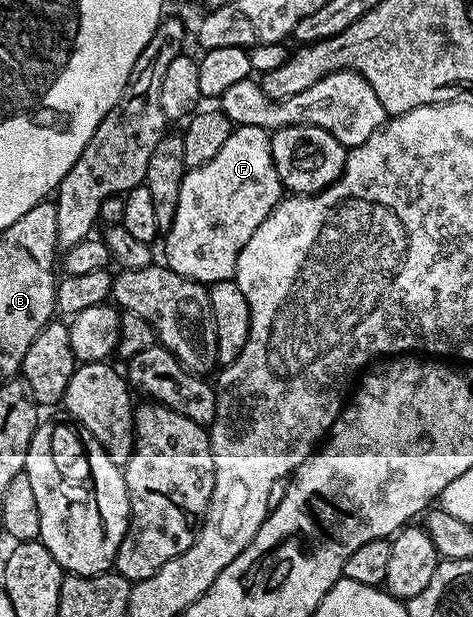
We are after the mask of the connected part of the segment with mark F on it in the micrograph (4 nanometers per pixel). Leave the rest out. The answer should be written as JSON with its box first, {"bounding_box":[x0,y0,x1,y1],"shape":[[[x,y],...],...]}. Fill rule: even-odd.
{"bounding_box":[165,124,285,277],"shape":[[[240,124],[232,127],[229,138],[225,138],[225,146],[221,146],[221,150],[217,150],[217,154],[213,154],[213,158],[209,158],[209,162],[205,162],[200,168],[188,168],[186,174],[183,175],[181,198],[177,198],[177,214],[173,214],[173,226],[165,234],[165,240],[167,240],[166,267],[176,270],[191,270],[187,268],[223,268],[222,275],[224,277],[234,277],[237,270],[237,258],[241,254],[245,242],[249,242],[249,238],[253,238],[253,234],[257,234],[257,226],[261,226],[261,222],[265,222],[265,218],[269,218],[271,211],[279,205],[279,201],[284,199],[284,196],[285,189],[281,178],[277,174],[277,166],[273,166],[271,132],[261,126],[245,126]]]}

